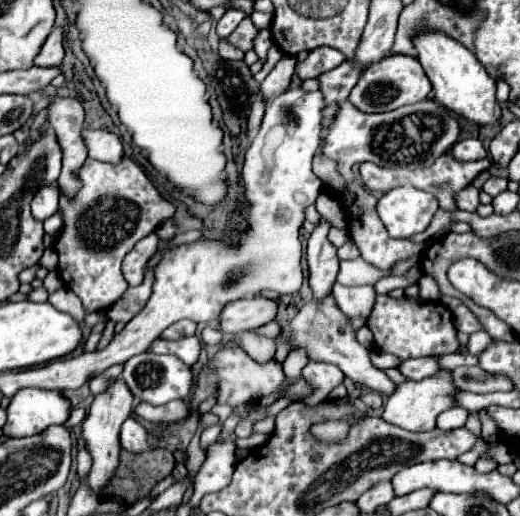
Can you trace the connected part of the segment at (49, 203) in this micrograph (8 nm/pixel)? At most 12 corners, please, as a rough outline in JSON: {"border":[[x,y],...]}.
{"border":[[54,185],[38,189],[32,199],[32,215],[46,221],[58,211]]}

